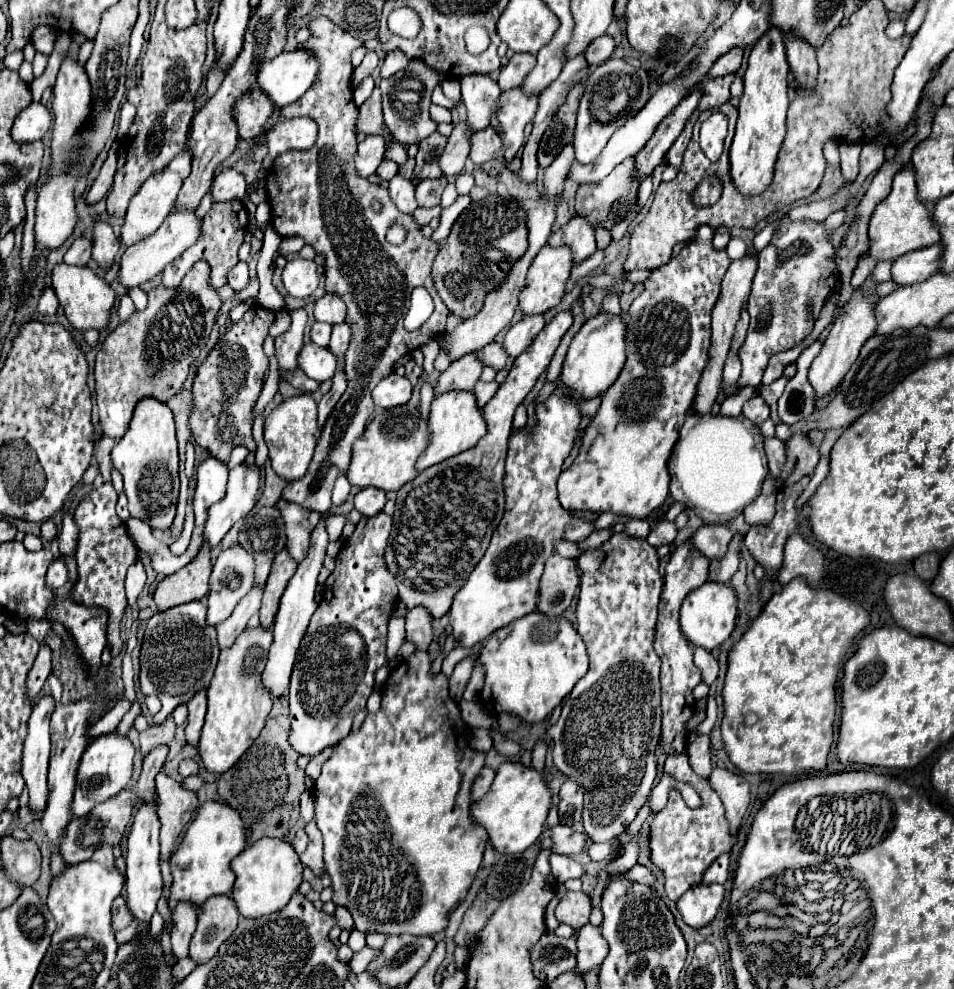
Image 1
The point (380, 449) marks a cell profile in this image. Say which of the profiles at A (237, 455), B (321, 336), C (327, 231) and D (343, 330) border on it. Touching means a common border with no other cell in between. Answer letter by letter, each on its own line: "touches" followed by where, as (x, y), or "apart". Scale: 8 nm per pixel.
A: apart
B: apart
C: touches (356, 441)
D: apart

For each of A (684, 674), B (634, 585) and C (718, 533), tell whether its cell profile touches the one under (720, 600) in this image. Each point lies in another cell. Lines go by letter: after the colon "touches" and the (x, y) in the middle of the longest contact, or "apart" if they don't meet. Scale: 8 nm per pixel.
A: touches (679, 614)
B: apart
C: apart

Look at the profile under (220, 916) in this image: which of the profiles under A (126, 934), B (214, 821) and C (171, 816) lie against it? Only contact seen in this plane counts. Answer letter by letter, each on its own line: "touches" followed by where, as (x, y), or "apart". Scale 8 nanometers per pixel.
A: apart
B: touches (212, 897)
C: apart

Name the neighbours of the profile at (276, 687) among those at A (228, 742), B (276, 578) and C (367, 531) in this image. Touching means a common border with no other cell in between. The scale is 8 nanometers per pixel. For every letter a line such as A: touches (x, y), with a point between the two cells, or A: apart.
A: touches (263, 670)
B: touches (282, 595)
C: touches (298, 649)

